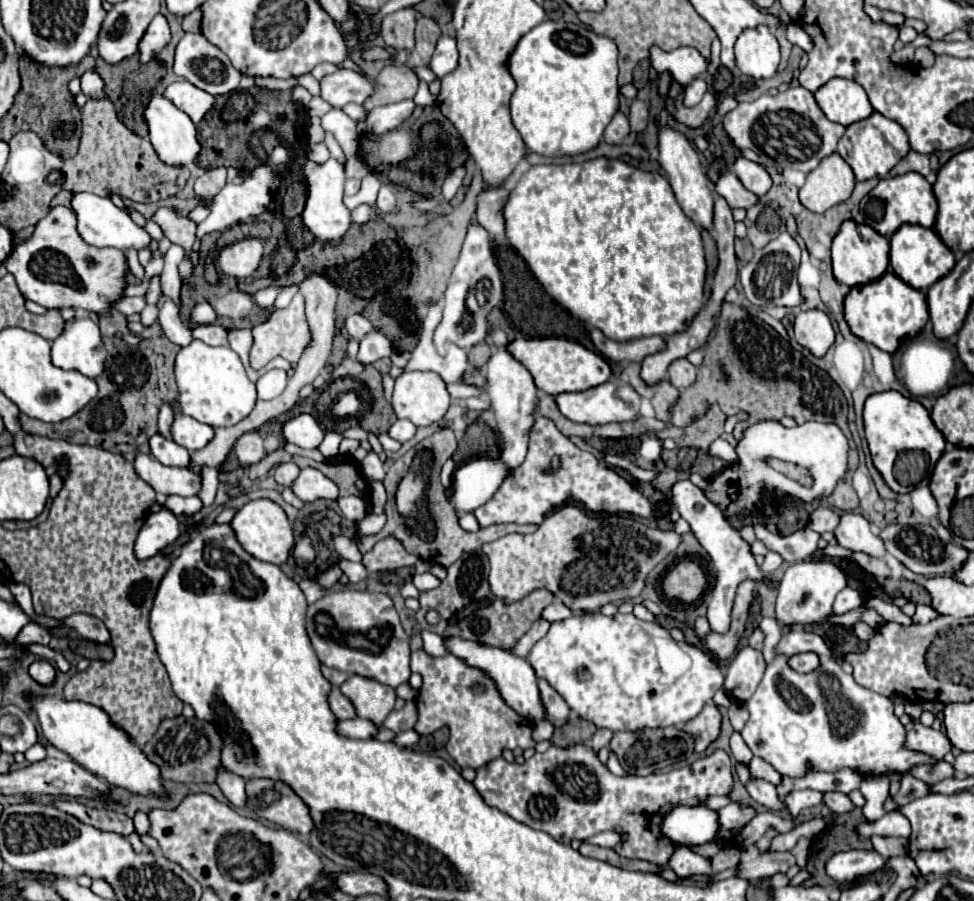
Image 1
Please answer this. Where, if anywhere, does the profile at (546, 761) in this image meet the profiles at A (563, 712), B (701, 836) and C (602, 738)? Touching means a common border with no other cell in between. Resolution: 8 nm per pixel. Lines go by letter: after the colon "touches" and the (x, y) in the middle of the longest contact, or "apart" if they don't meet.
A: apart
B: touches (666, 815)
C: touches (592, 749)

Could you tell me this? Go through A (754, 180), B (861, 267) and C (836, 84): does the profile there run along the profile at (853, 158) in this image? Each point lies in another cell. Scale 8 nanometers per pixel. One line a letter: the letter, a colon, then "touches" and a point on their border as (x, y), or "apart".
A: apart
B: apart
C: touches (860, 120)

